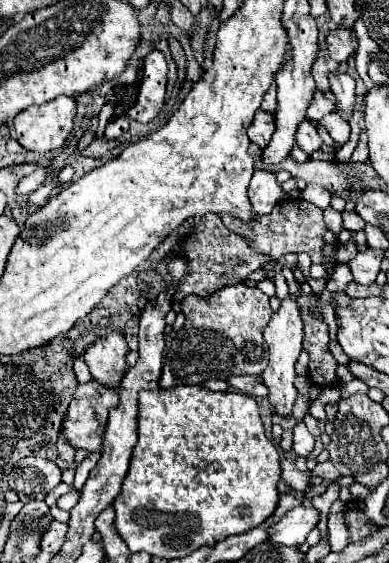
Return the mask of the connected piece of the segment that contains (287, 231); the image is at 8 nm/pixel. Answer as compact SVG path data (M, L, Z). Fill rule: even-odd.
M283 199L269 215L257 215L255 221L235 221L227 215L221 215L221 219L227 229L241 237L247 237L253 247L257 247L261 253L269 253L273 259L279 259L285 253L307 253L315 263L327 263L327 257L323 255L323 233L327 227L323 223L323 211L313 203L307 203L303 199Z

